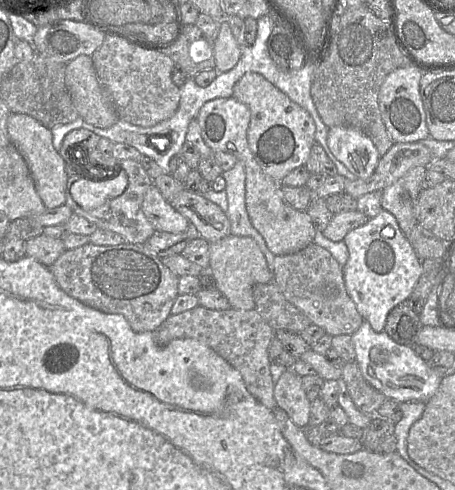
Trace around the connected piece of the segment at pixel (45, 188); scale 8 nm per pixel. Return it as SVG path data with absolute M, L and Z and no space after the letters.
M10 113L7 119L7 133L11 142L26 161L37 194L46 209L64 205L68 175L63 158L53 146L51 130L27 114Z

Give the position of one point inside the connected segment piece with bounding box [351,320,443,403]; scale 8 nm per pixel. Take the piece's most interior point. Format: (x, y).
(396, 371)

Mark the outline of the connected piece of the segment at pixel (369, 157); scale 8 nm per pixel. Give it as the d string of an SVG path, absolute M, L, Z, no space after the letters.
M355 127L329 128L327 144L333 155L358 179L369 178L382 157L372 140Z

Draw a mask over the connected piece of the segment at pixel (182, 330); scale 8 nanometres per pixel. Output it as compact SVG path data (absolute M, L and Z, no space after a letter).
M198 305L179 314L169 315L153 333L159 346L165 346L178 338L192 338L207 345L240 372L246 389L257 401L270 410L278 408L269 358L269 345L275 330L255 309L239 310L230 307L214 310Z

